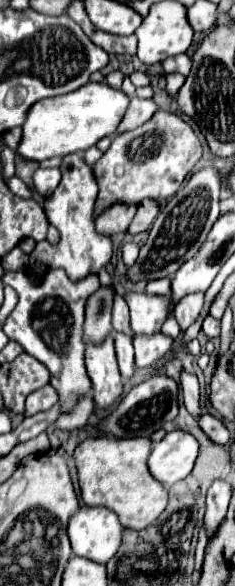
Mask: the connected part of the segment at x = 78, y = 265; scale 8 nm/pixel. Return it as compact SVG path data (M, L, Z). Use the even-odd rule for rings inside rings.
M67 155L61 161L61 183L57 189L45 199L45 215L53 227L59 229L61 241L57 245L37 245L31 253L31 265L43 267L61 267L67 275L77 281L89 273L99 273L103 265L109 263L113 245L111 239L99 235L93 225L93 207L97 199L97 183L91 167L83 161L83 155Z

